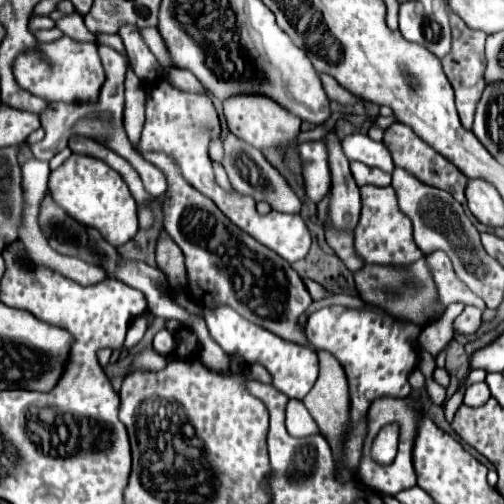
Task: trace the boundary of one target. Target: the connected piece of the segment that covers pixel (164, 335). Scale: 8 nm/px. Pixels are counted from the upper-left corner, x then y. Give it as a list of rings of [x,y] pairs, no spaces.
[[[162,329],[154,337],[154,349],[162,355],[170,355],[174,349],[174,335],[168,333],[168,329]]]

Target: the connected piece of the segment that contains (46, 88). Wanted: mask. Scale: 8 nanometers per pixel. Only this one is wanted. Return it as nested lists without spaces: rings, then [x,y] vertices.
[[[64,35],[54,43],[40,43],[40,53],[42,55],[24,53],[18,57],[14,65],[14,77],[22,89],[50,101],[96,101],[104,81],[104,71],[98,51],[92,43],[80,43]]]

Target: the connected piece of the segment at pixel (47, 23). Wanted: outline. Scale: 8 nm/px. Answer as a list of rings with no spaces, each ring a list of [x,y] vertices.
[[[32,17],[28,23],[30,33],[34,33],[38,29],[52,29],[52,27],[54,27],[54,21],[50,17]]]

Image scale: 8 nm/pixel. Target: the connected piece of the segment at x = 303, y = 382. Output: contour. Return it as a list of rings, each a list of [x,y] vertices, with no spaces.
[[[218,305],[212,309],[206,307],[204,319],[208,325],[210,337],[214,341],[218,341],[218,345],[228,355],[236,353],[236,355],[242,355],[246,365],[260,363],[262,367],[266,367],[275,381],[274,387],[289,399],[303,400],[304,395],[314,387],[314,383],[318,379],[318,355],[316,355],[316,351],[280,339],[278,335],[262,329],[260,325],[246,321],[240,313],[234,313],[234,309],[228,305]]]

